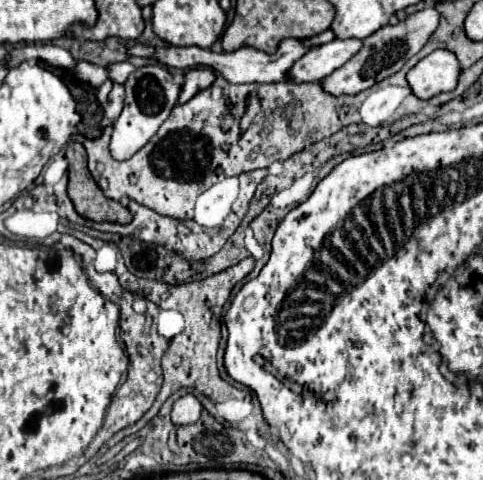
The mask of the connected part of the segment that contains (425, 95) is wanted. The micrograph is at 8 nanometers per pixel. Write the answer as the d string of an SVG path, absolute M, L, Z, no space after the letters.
M438 49L420 59L406 75L412 93L418 99L430 99L438 93L452 91L458 83L460 63L454 53Z

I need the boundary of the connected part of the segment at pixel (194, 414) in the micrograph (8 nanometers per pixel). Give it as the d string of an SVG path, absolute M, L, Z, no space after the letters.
M194 395L180 397L172 407L172 423L174 425L192 425L200 419L202 405Z

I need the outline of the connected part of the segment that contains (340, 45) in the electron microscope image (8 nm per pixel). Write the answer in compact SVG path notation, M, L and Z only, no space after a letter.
M334 39L326 45L318 45L302 55L288 71L288 81L292 83L316 83L336 69L340 69L350 57L354 57L362 47L360 39Z

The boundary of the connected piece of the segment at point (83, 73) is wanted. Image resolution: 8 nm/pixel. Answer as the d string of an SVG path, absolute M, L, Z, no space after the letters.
M80 61L74 69L74 75L86 83L90 83L92 87L100 87L106 79L108 79L108 69L100 67L100 65L92 65L86 61Z

